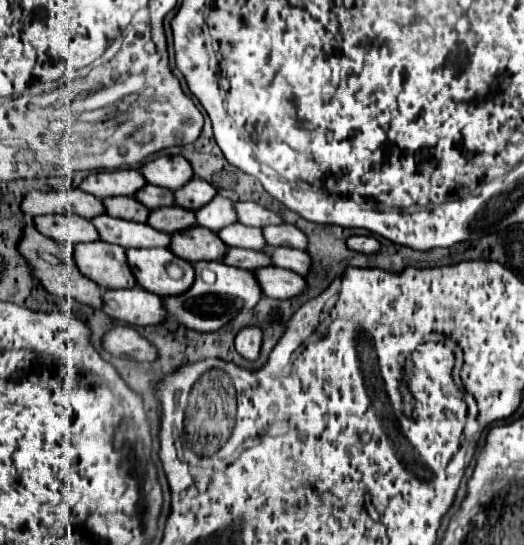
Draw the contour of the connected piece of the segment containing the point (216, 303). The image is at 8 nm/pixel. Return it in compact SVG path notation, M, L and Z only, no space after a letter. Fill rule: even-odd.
M199 261L199 263L195 263L195 271L197 271L197 279L189 291L185 291L183 295L177 295L177 297L163 299L167 313L189 329L217 331L223 325L227 325L231 319L235 319L239 311L253 309L259 303L259 297L263 295L263 291L259 289L259 283L255 281L255 275L251 271L229 267L229 265L217 263L217 261ZM203 269L215 271L215 275L217 275L215 283L205 283L201 279Z

